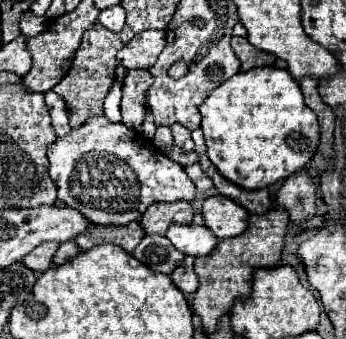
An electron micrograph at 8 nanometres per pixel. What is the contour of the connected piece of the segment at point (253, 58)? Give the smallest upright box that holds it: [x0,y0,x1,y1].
[231,36,275,70]

